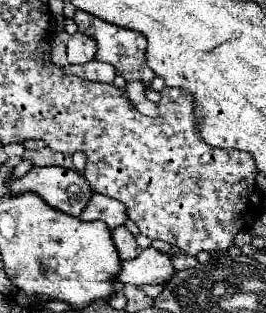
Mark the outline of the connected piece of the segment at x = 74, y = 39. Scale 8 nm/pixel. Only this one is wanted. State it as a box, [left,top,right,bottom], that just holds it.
[68,32,96,64]

